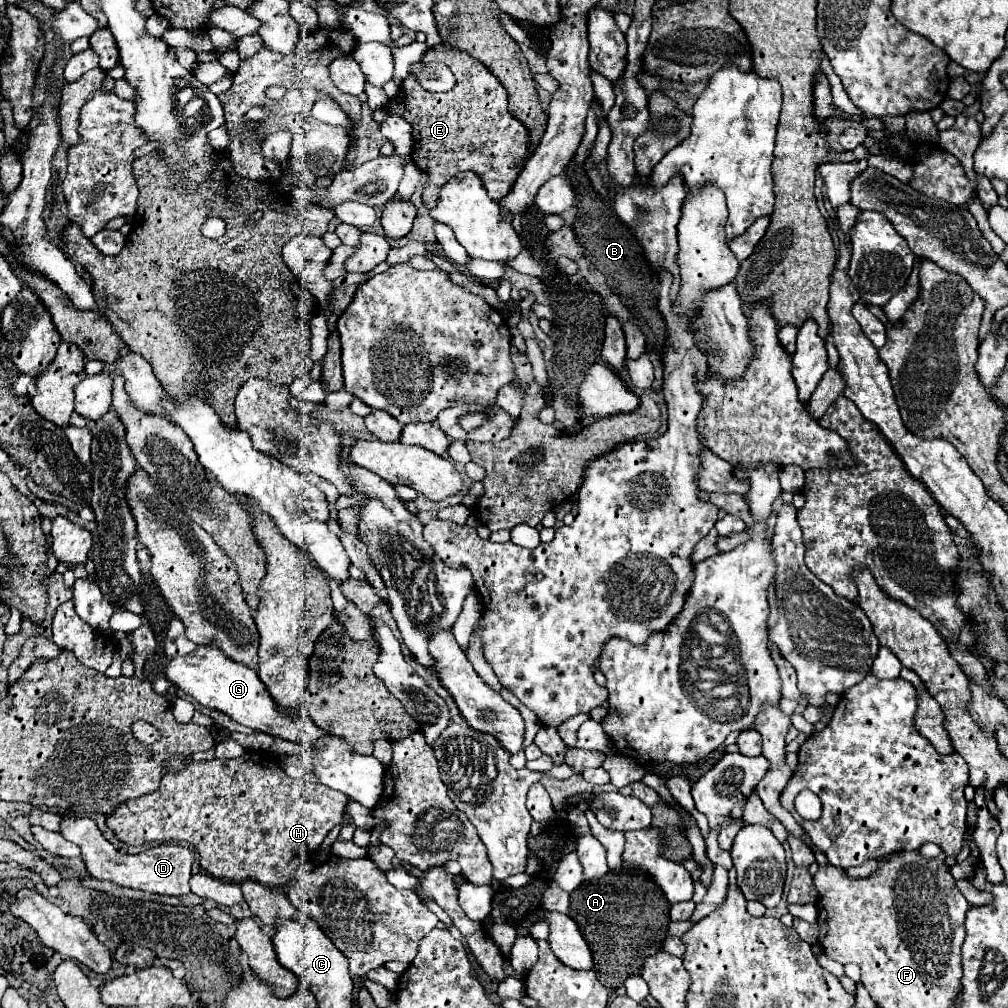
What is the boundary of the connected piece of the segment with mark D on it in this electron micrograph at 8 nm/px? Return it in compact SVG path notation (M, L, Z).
M62 817L58 833L76 843L82 851L82 861L88 869L88 873L94 879L108 879L116 885L140 889L148 893L160 893L160 895L186 895L188 893L188 881L190 881L190 865L194 861L194 853L188 847L164 843L158 847L152 847L138 855L120 855L100 833L96 823L90 817Z

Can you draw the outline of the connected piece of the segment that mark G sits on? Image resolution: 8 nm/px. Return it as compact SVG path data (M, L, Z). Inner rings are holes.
M198 645L196 651L184 657L170 659L166 665L166 677L174 685L178 685L190 699L196 699L202 707L226 713L232 721L246 725L254 731L262 731L272 737L296 743L314 743L316 739L320 739L320 735L324 735L324 731L320 731L308 715L296 715L296 719L280 715L280 711L276 711L276 703L272 703L268 689L260 683L254 669L228 659L216 647Z

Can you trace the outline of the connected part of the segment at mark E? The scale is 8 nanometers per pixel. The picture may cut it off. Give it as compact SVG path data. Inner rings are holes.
M444 43L430 47L424 53L422 61L442 61L444 65L448 65L452 69L452 73L456 75L456 87L450 89L448 93L430 93L416 81L416 75L410 73L402 81L398 95L388 99L388 103L382 109L372 111L372 119L376 119L376 123L382 125L388 115L400 115L412 125L412 131L414 131L412 161L428 175L428 183L422 191L422 203L426 209L432 209L436 205L436 195L438 195L440 187L452 175L462 173L462 171L474 171L482 179L482 185L488 191L490 199L500 201L502 197L508 195L508 191L516 183L516 179L528 159L528 145L530 145L528 129L516 117L512 117L506 109L506 89L492 75L492 71L488 71L486 65L472 59L466 51L460 51L460 49L444 45Z

